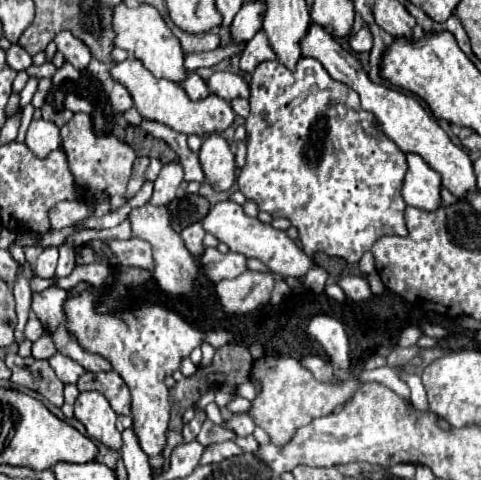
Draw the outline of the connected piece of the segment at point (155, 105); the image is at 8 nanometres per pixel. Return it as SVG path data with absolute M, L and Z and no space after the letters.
M127 58L125 62L119 62L115 64L111 70L109 70L111 78L119 84L123 84L133 102L135 102L135 108L139 110L139 114L145 118L145 120L153 120L153 122L161 122L161 124L167 124L169 128L177 130L177 132L183 132L183 134L197 134L197 136L203 136L203 134L215 134L215 132L223 132L225 128L229 128L235 120L235 112L231 110L229 102L225 102L223 98L217 98L215 94L211 94L209 98L201 100L201 102L193 102L189 100L189 96L185 94L185 90L171 82L171 80L163 80L163 78L155 78L141 62L137 62L135 58Z

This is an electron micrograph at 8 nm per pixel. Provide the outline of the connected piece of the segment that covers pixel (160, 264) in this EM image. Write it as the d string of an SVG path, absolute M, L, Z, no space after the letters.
M141 206L137 210L133 210L129 214L131 226L133 226L133 236L147 240L153 246L153 256L155 256L155 272L153 278L157 280L159 288L169 292L169 294L177 294L177 296L191 296L195 290L195 280L197 280L197 262L193 260L193 256L185 250L183 238L171 228L169 224L169 214L167 208L163 206Z

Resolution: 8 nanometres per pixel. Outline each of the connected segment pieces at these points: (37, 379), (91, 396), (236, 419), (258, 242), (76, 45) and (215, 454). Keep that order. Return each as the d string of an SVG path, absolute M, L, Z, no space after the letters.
M7 354L5 364L13 372L11 382L17 386L25 386L29 390L39 392L57 408L63 406L63 382L55 376L53 368L47 360L35 360L33 356L21 358L19 354Z
M81 392L75 402L75 418L85 426L87 436L105 444L109 450L121 450L121 432L115 428L117 414L99 392Z
M233 414L231 420L227 420L227 426L237 434L237 436L249 436L255 430L253 420L247 414Z
M219 202L215 204L207 218L201 222L209 234L213 234L219 242L225 242L233 252L239 252L243 256L253 256L261 260L269 272L279 274L283 278L303 278L311 268L315 268L315 262L311 256L307 256L283 230L275 230L271 224L263 224L257 218L251 218L243 212L243 208L235 202Z
M63 30L61 34L55 36L55 44L57 44L57 50L65 56L65 60L69 64L73 64L77 70L85 70L89 60L91 60L91 54L89 54L89 48L73 38L73 34L69 34L67 30Z
M227 440L227 442L217 442L217 444L209 444L209 446L205 448L199 464L221 462L221 460L231 458L231 456L237 456L237 454L241 454L241 452L243 452L243 450L241 450L235 442L231 442L231 440Z

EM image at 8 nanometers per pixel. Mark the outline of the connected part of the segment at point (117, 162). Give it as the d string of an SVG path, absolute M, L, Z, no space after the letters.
M75 114L71 118L71 122L67 122L61 128L61 148L65 150L67 158L69 158L69 168L77 180L77 184L87 188L87 202L99 202L109 198L111 200L111 210L117 210L119 206L123 206L125 200L125 186L127 180L131 176L131 166L133 160L137 158L133 148L121 140L117 140L115 136L97 136L93 132L93 124L91 118L87 114Z

